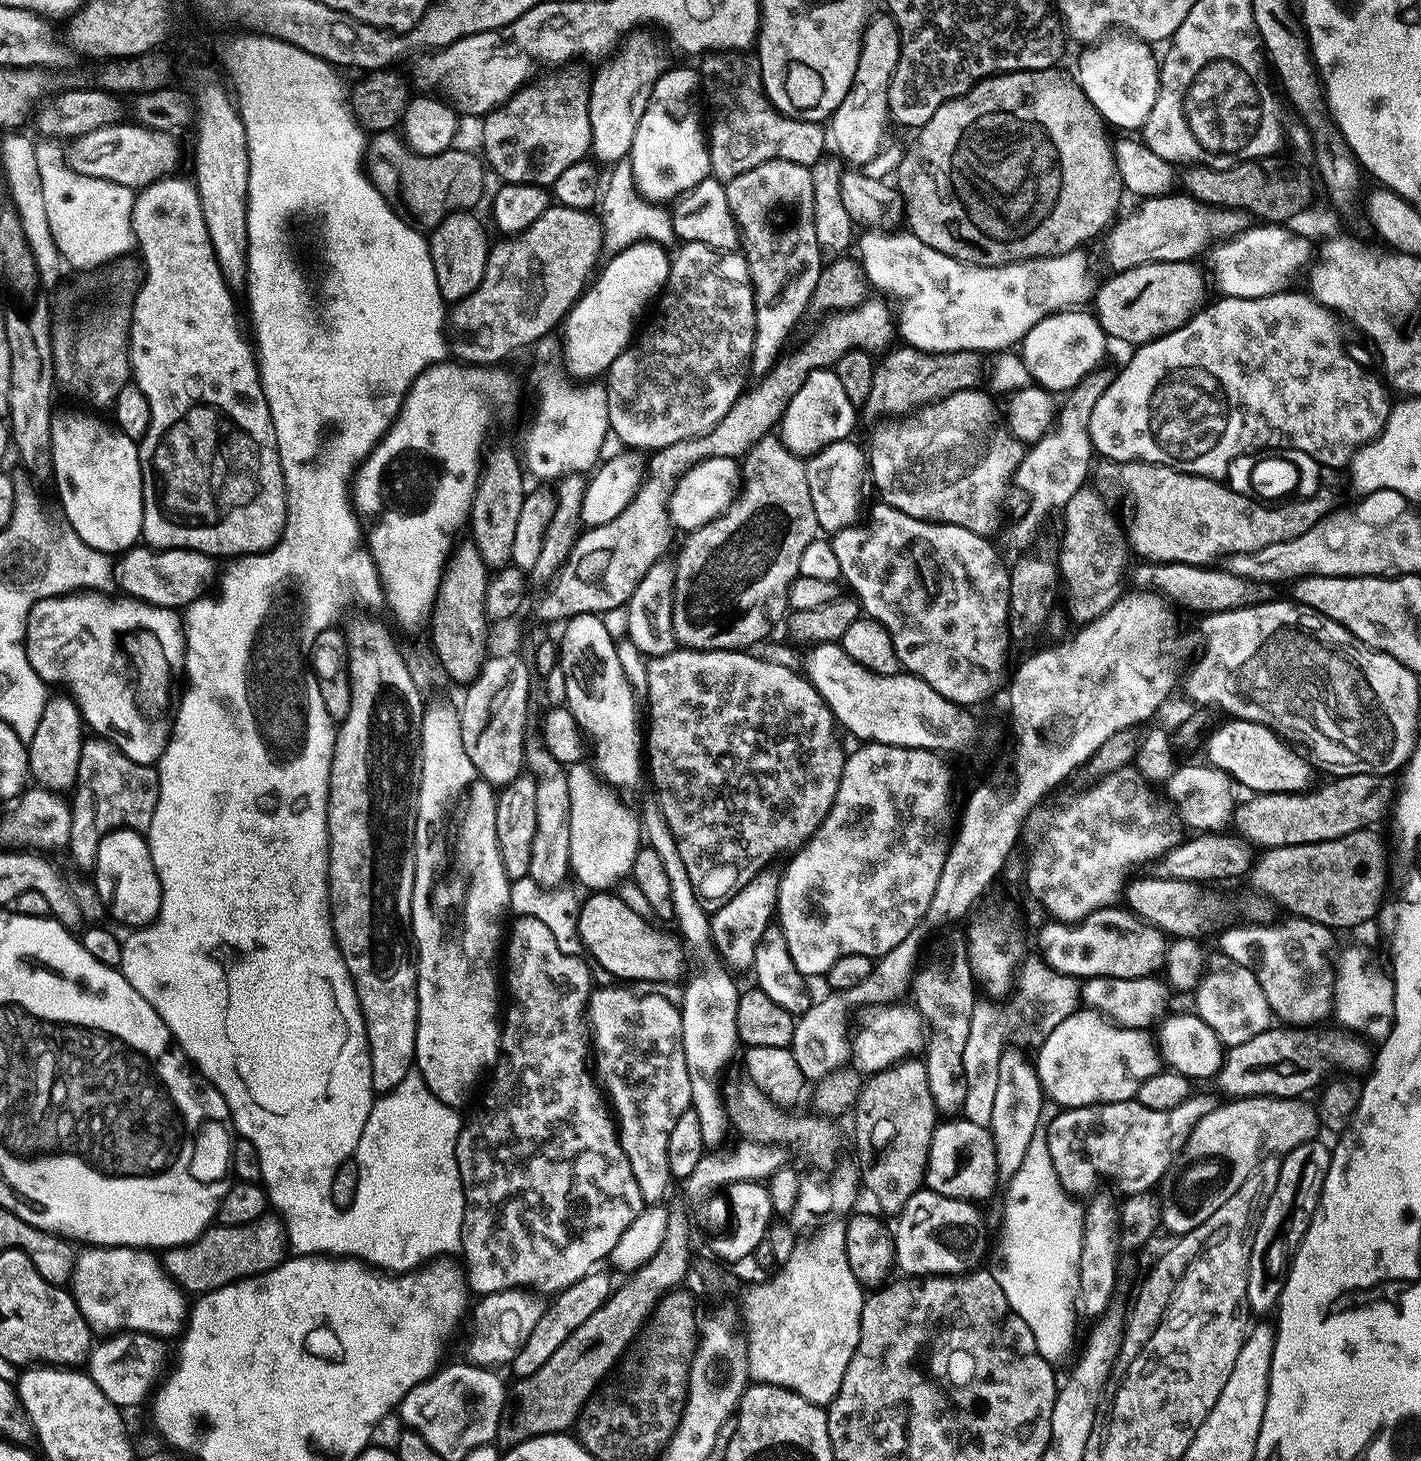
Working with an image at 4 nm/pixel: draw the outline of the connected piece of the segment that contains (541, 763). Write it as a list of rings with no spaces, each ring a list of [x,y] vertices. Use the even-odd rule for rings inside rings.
[[[543,746],[525,747],[524,761],[527,771],[536,780],[538,826],[531,847],[528,876],[542,888],[559,888],[569,879],[570,862],[570,794],[565,767]]]

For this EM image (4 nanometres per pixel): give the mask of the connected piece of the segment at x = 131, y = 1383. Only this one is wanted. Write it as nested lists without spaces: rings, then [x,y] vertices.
[[[121,1330],[115,1334],[105,1335],[93,1343],[92,1351],[88,1353],[88,1377],[117,1408],[129,1410],[128,1408],[134,1407],[147,1396],[152,1382],[159,1376],[160,1366],[164,1362],[164,1344],[163,1339],[148,1332]]]

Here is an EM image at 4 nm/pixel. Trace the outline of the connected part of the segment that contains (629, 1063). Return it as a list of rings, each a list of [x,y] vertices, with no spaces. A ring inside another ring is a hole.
[[[597,987],[588,998],[586,1019],[590,1029],[590,1052],[594,1057],[594,1076],[602,1085],[614,1113],[620,1145],[626,1154],[626,1162],[630,1162],[630,1170],[634,1170],[634,1182],[638,1182],[638,1190],[642,1190],[645,1205],[659,1204],[665,1199],[664,1195],[669,1195],[668,1184],[673,1183],[670,1161],[666,1159],[670,1130],[674,1130],[685,1110],[692,1107],[690,1073],[683,1053],[682,1018],[679,1007],[656,992],[643,996],[640,992],[631,992],[628,989],[631,987],[616,987],[620,988]]]

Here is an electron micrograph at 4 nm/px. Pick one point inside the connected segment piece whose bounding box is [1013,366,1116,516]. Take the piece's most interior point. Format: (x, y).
(1053, 469)

